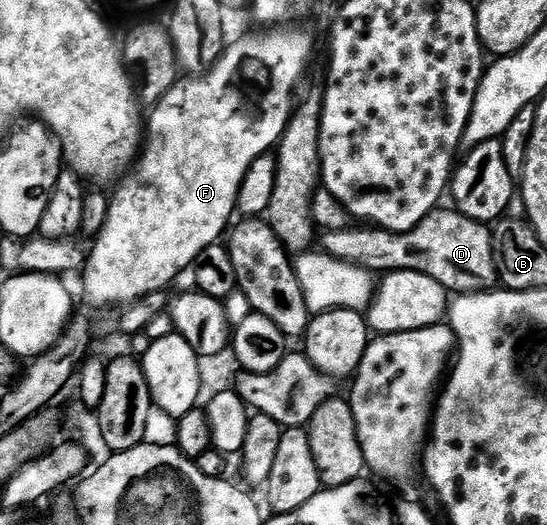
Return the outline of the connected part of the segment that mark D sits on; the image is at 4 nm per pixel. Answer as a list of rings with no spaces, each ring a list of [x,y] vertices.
[[[436,208],[421,224],[409,232],[394,234],[391,230],[371,228],[368,234],[348,231],[326,231],[322,249],[342,262],[352,262],[363,270],[390,272],[412,270],[437,280],[452,295],[482,294],[500,285],[499,266],[495,263],[495,239],[490,225],[460,214],[454,208]]]

